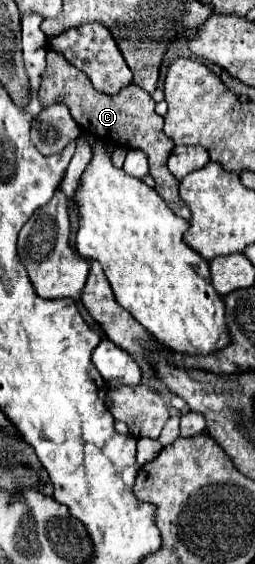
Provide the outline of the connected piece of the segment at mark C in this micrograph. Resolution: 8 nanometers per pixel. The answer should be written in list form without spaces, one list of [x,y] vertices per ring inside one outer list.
[[[49,49],[47,51],[47,69],[43,73],[39,97],[41,97],[41,103],[65,103],[71,111],[71,117],[77,121],[77,125],[81,127],[83,133],[89,133],[91,137],[97,137],[103,143],[111,141],[125,149],[145,151],[149,157],[149,165],[151,165],[151,177],[155,179],[155,191],[167,201],[167,205],[171,207],[171,211],[177,217],[183,217],[187,221],[191,219],[189,207],[179,197],[179,181],[177,179],[183,179],[187,173],[205,167],[205,163],[209,161],[209,153],[203,147],[175,147],[175,143],[163,133],[163,117],[159,117],[155,113],[155,101],[151,99],[151,95],[147,91],[143,91],[139,85],[131,83],[131,85],[123,87],[123,91],[119,91],[117,95],[97,93],[97,89],[91,85],[89,77],[81,69],[75,69],[61,53]]]

